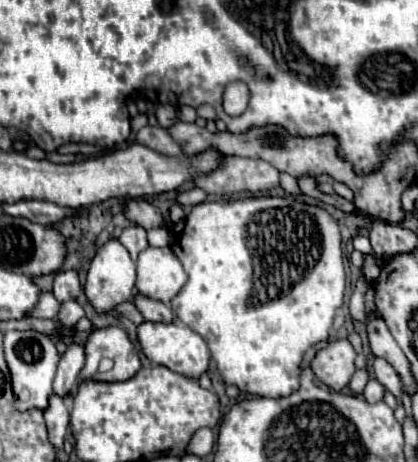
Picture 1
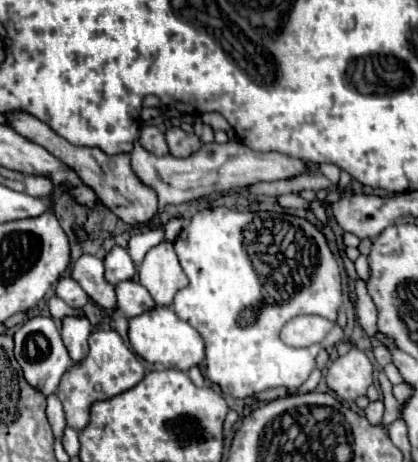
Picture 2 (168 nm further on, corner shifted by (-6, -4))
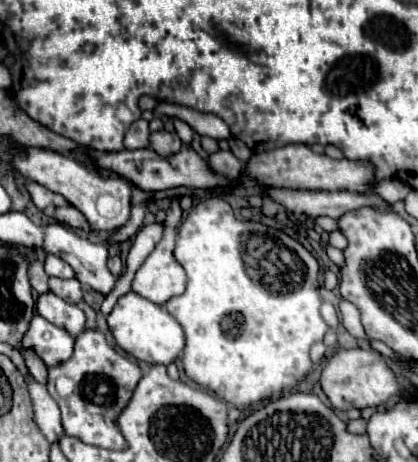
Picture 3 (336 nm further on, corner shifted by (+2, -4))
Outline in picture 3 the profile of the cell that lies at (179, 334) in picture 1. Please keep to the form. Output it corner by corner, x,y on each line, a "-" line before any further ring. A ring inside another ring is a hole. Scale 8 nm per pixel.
128,292
126,296
118,298
114,310
108,316
108,326
112,330
116,344
122,350
132,354
136,360
142,360
148,364
168,366
178,360
178,356
182,354
182,350
186,346
184,330
176,322
176,318
172,318
162,306
138,296
136,292

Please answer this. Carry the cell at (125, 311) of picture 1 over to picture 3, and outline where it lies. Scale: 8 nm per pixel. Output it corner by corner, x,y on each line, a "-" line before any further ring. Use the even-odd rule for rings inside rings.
48,254
46,262
44,262
44,270
48,276
56,276
56,278
76,278
76,272
72,270
72,266
68,266
62,258
56,258
54,254

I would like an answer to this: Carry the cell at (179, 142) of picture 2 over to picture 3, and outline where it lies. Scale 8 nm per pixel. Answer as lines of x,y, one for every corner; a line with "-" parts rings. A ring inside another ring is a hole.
160,130
160,132
150,134
150,148
158,152
160,156
172,156
180,150
180,146
182,146
182,140
178,138
176,132

